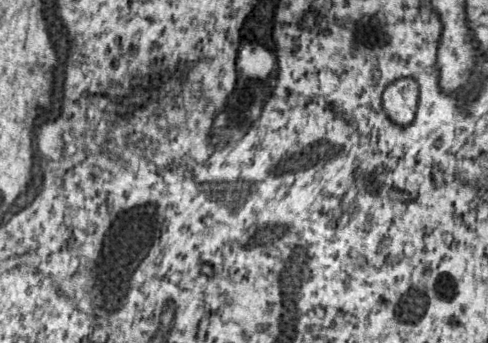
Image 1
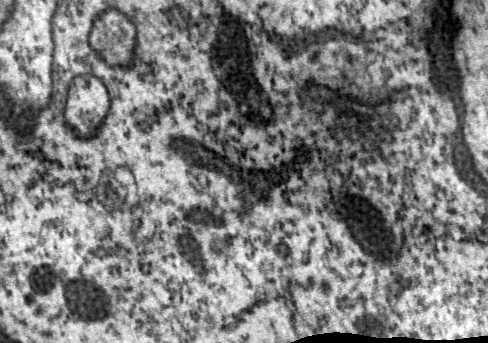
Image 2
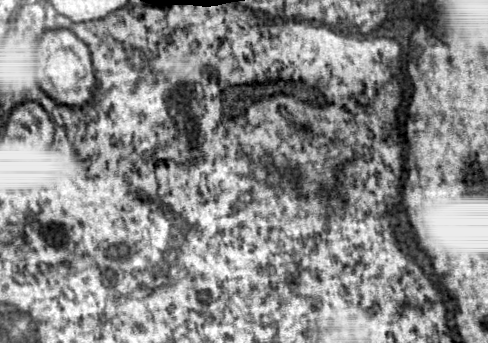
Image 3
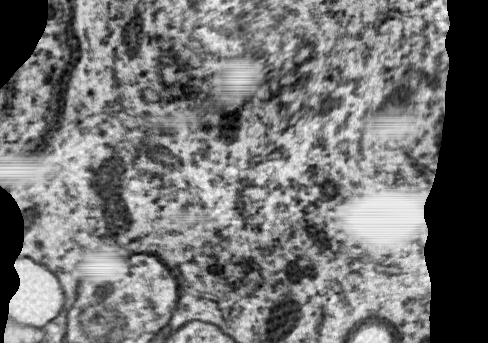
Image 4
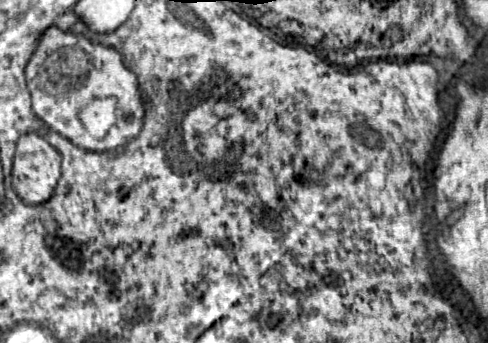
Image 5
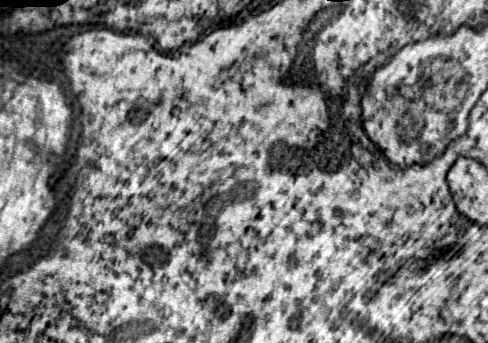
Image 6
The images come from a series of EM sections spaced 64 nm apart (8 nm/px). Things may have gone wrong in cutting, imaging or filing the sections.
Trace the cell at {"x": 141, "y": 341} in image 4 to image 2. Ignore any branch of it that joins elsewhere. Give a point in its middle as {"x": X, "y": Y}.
{"x": 114, "y": 36}

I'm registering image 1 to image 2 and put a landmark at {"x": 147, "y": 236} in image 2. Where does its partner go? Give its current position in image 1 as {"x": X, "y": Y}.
{"x": 339, "y": 247}

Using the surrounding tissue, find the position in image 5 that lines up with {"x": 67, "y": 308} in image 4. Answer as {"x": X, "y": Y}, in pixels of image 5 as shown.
{"x": 85, "y": 39}

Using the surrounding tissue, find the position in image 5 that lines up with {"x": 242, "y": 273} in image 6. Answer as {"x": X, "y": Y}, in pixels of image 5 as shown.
{"x": 252, "y": 291}

